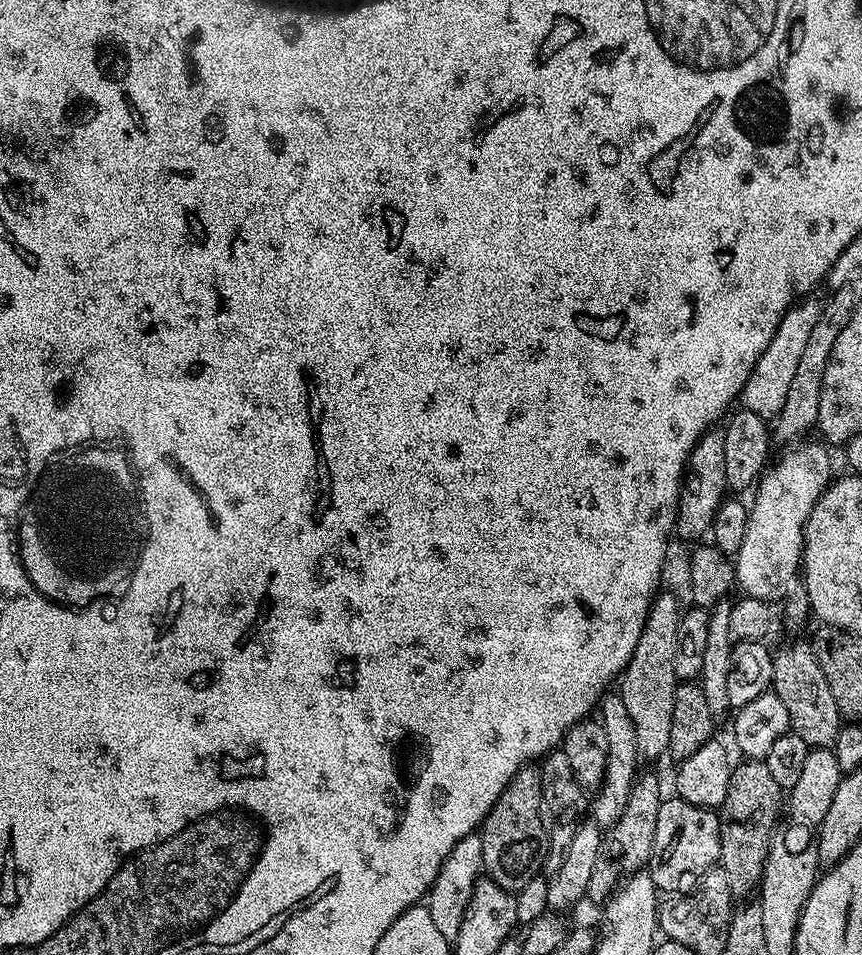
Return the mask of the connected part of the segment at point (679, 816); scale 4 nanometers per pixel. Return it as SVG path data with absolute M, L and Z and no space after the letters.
M679 798L671 799L661 799L658 810L658 826L654 830L654 850L646 868L652 873L652 880L661 893L679 894L695 888L696 881L704 875L704 871L719 861L720 818L715 811L699 808Z

